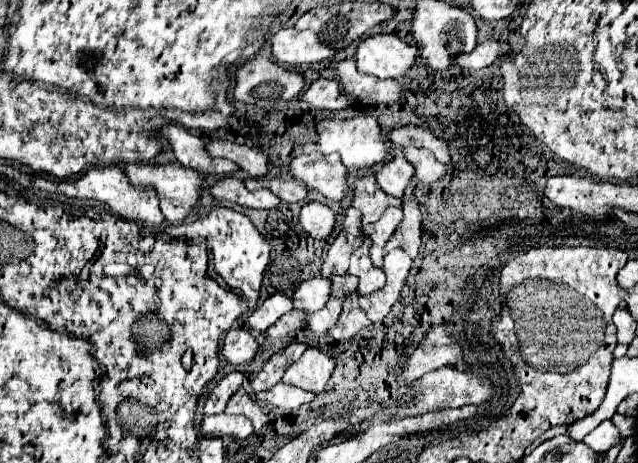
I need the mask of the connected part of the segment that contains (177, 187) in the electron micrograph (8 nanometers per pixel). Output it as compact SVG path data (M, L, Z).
M170 162L170 164L164 164L164 166L128 164L124 168L124 172L126 172L126 176L130 178L132 184L136 184L136 186L154 186L156 188L162 212L164 212L166 220L172 222L172 224L182 222L192 212L192 208L198 204L198 200L202 196L204 174L200 174L196 170L190 170L190 168L184 168L180 162Z

